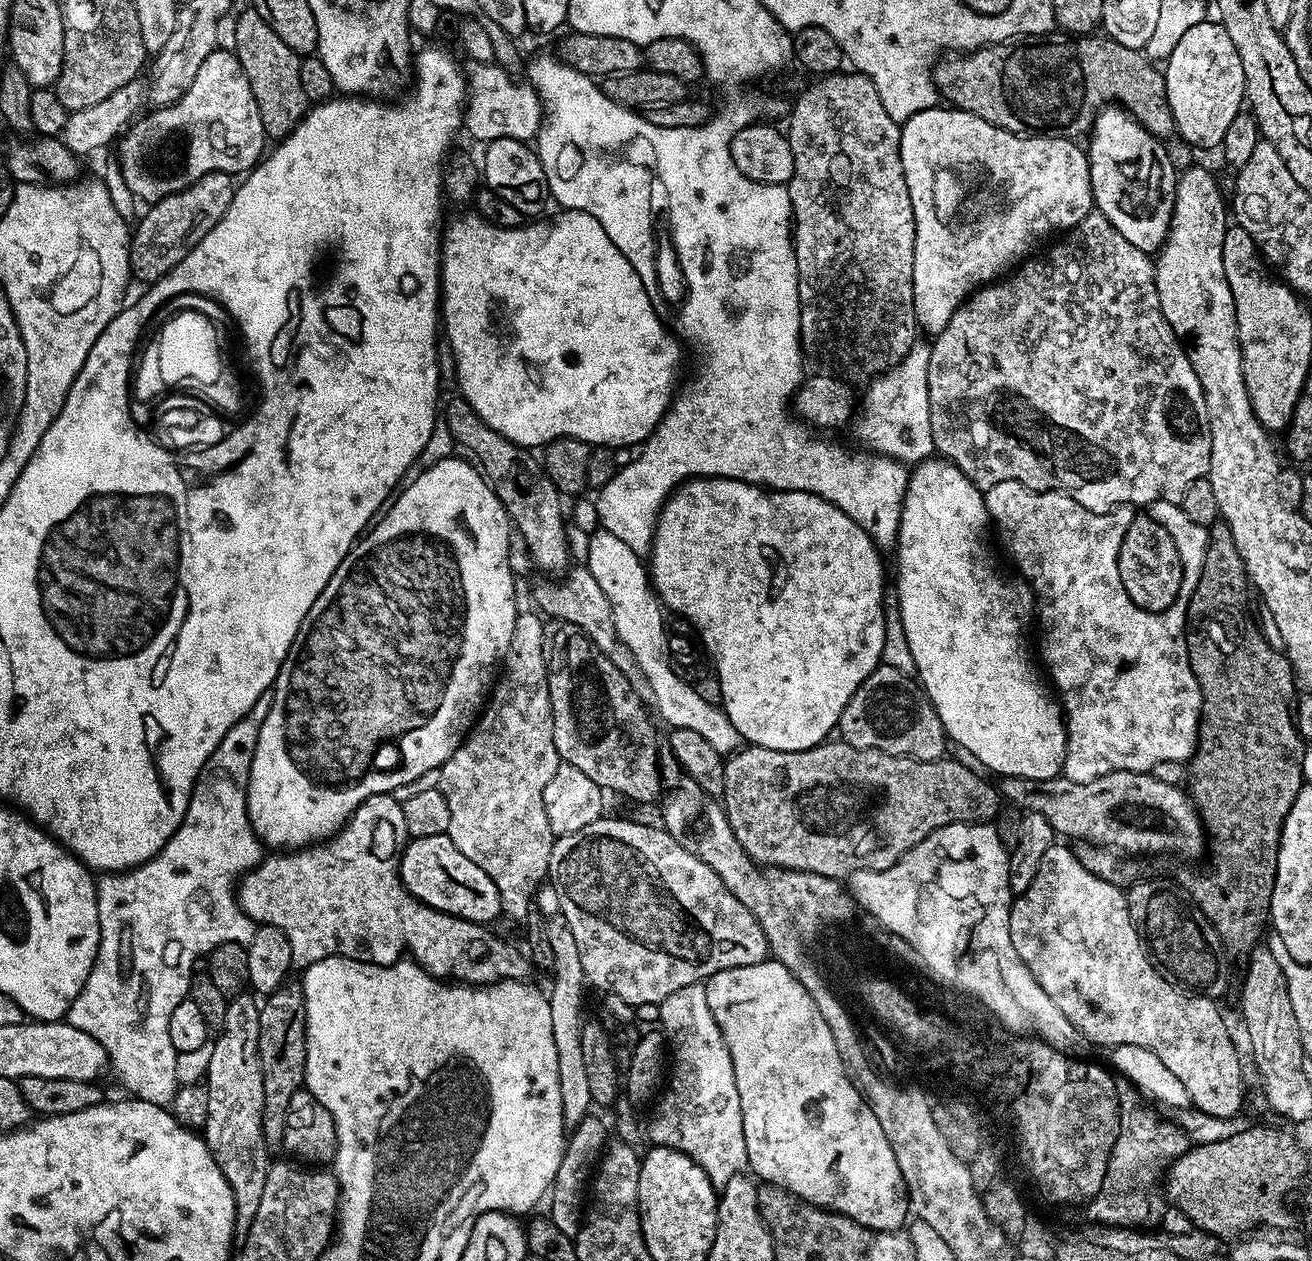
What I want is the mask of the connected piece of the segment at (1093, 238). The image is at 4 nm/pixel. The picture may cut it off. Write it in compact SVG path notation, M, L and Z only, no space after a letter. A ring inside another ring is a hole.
M1099 210L1089 212L1086 218L1082 218L1082 222L1078 222L1075 228L1068 229L1066 235L1057 240L1060 241L1049 252L1041 251L1039 254L1025 259L1007 278L997 279L995 282L973 292L960 305L960 309L952 315L946 330L935 333L934 339L931 341L929 374L930 427L933 431L935 451L943 459L949 460L954 466L958 466L958 470L962 470L962 474L966 474L966 478L970 478L970 482L974 482L977 488L981 490L987 490L987 488L994 486L998 482L1010 482L1013 480L1014 482L1022 482L1036 492L1065 492L1070 498L1074 498L1079 504L1086 506L1086 510L1091 512L1111 512L1114 508L1137 506L1136 504L1147 506L1156 500L1168 500L1171 504L1179 504L1180 499L1186 494L1190 482L1207 477L1208 467L1210 466L1210 454L1212 453L1212 439L1210 438L1210 422L1208 421L1208 411L1206 410L1206 398L1204 397L1202 386L1198 382L1198 374L1194 374L1194 366L1190 366L1188 353L1184 351L1183 344L1176 339L1176 335L1172 332L1172 327L1166 322L1166 318L1160 309L1153 257L1149 253L1138 250L1138 246L1130 246L1130 242L1126 242L1126 238L1122 238L1122 234L1118 234L1118 230L1114 230L1114 226Z

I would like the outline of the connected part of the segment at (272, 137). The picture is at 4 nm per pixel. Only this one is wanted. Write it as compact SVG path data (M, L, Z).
M251 6L236 16L236 25L238 42L235 54L238 62L242 62L242 70L246 70L250 90L254 90L254 102L258 102L258 114L262 114L264 135L269 141L279 142L298 127L310 107L306 90L302 90L301 57L290 50L274 30L270 30L266 18Z

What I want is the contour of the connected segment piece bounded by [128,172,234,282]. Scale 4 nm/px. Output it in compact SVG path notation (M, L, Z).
M226 172L202 174L202 178L186 186L186 190L170 194L151 205L147 209L148 213L135 221L137 224L134 224L130 232L128 253L131 275L135 279L137 276L140 280L155 282L171 268L178 266L178 262L186 258L188 251L198 246L198 242L202 242L202 238L206 238L206 234L210 234L210 230L214 230L216 223L226 214L234 191L232 180L233 177Z

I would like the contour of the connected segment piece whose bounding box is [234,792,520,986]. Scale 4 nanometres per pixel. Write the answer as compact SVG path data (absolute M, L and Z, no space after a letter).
M383 792L366 798L335 836L307 848L265 855L257 868L240 877L234 895L248 919L256 921L257 925L269 924L286 934L292 963L300 970L331 956L361 960L363 964L395 964L405 955L404 948L408 948L407 955L437 978L451 978L469 986L509 979L520 960L506 941L488 932L492 930L483 924L426 907L401 884L400 853L409 839L404 805Z

